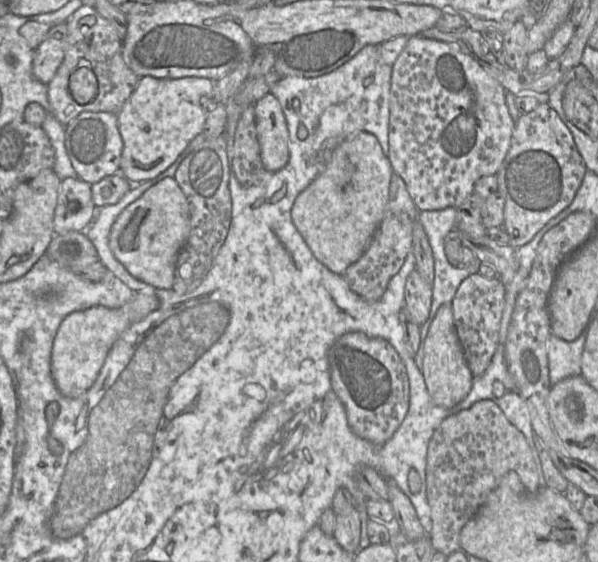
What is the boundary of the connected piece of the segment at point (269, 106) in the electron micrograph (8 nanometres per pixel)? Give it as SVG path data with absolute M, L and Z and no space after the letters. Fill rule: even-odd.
M271 93L254 103L257 138L264 168L275 172L289 161L289 132L278 99Z

